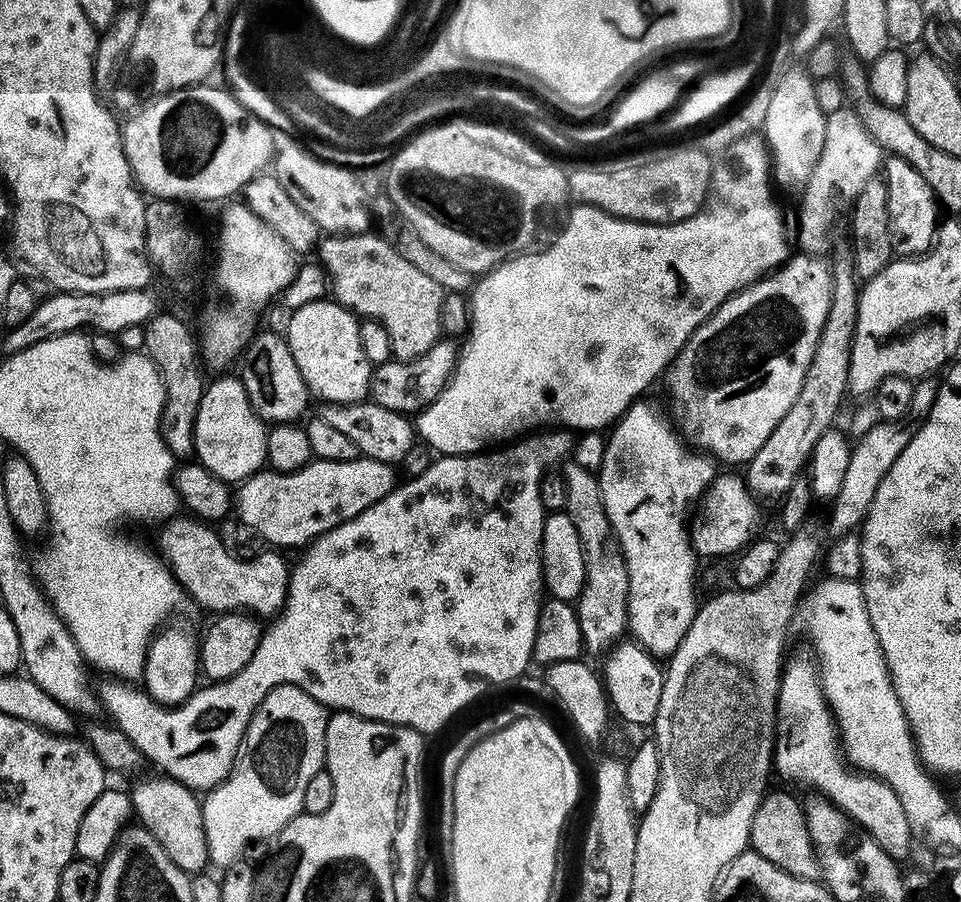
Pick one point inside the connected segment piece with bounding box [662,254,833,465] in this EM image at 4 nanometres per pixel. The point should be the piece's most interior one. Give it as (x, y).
(740, 370)

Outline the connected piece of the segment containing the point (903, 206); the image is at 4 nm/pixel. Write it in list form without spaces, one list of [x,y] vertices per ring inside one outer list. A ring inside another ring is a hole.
[[[902,159],[892,163],[896,164],[889,166],[888,176],[886,175],[892,250],[901,257],[915,257],[932,248],[942,223],[942,208],[937,201],[935,190],[929,186],[926,178],[922,178],[922,174],[918,174],[918,170],[914,170],[914,166]]]

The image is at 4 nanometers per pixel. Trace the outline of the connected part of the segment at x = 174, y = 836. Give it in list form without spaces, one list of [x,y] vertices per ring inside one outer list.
[[[155,774],[149,780],[140,780],[130,788],[135,819],[154,834],[156,841],[170,854],[174,866],[189,874],[200,874],[209,867],[208,843],[204,833],[202,800],[193,789],[171,776]]]

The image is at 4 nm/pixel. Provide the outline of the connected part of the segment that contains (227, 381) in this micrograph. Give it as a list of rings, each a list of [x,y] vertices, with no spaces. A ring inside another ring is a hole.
[[[220,374],[216,381],[205,387],[193,426],[192,451],[195,459],[210,474],[229,486],[249,480],[255,472],[265,467],[266,424],[260,419],[243,388],[243,382],[235,375]]]

